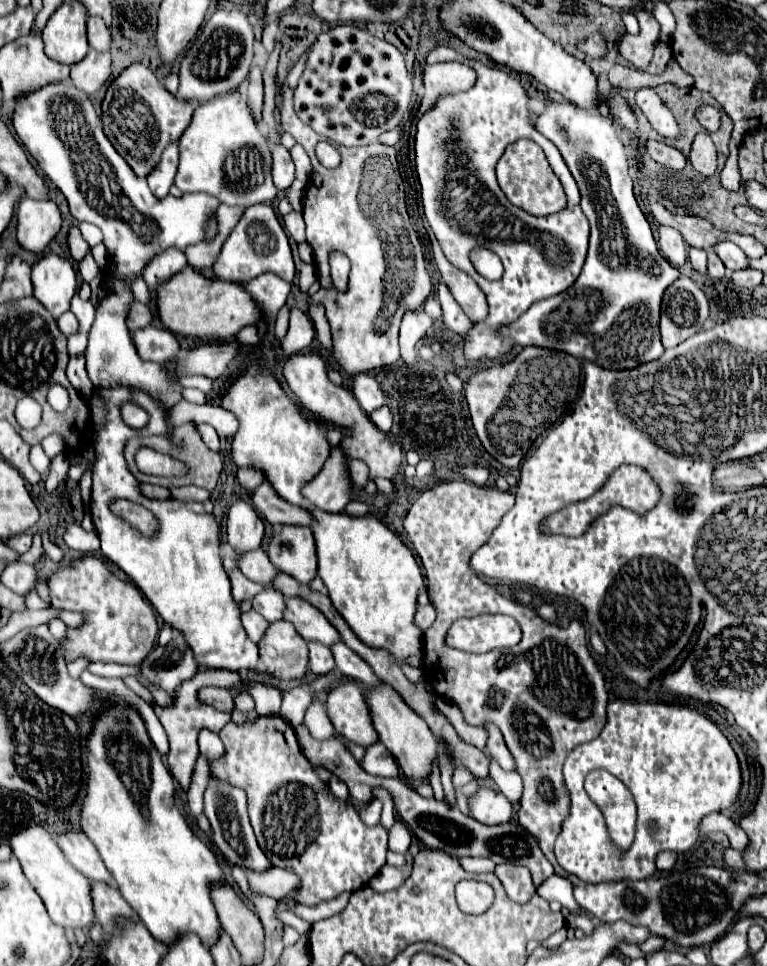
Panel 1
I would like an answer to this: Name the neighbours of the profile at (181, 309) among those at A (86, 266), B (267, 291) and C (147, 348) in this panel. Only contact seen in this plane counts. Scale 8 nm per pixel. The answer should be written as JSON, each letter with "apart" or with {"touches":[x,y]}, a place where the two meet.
{"A":"apart","B":{"touches":[255,303]},"C":{"touches":[167,328]}}

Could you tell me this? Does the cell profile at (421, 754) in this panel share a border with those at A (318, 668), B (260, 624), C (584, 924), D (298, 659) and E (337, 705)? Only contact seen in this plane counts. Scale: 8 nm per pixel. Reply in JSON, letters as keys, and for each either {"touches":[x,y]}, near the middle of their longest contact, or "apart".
{"A":"apart","B":"apart","C":"apart","D":"apart","E":{"touches":[371,716]}}

